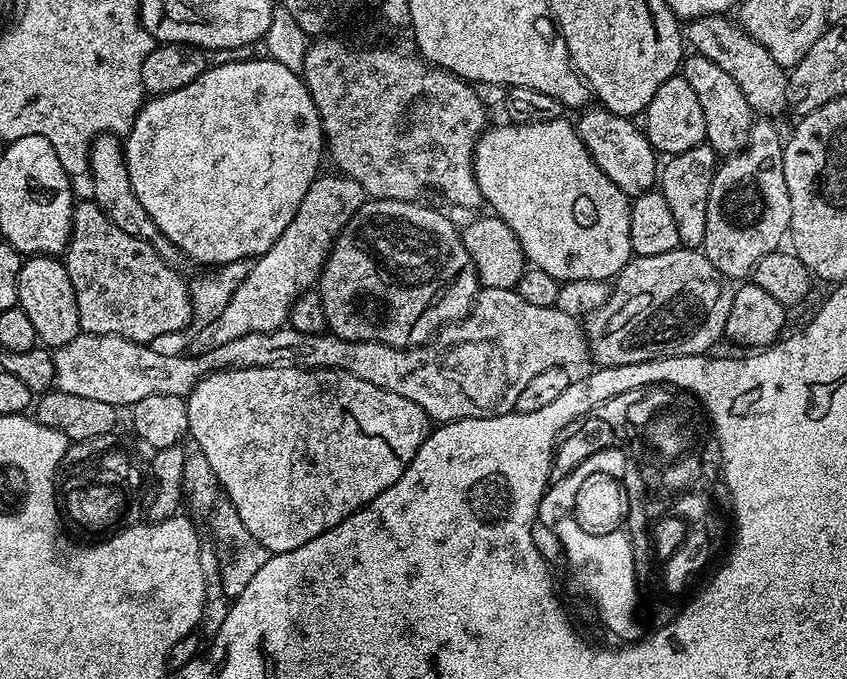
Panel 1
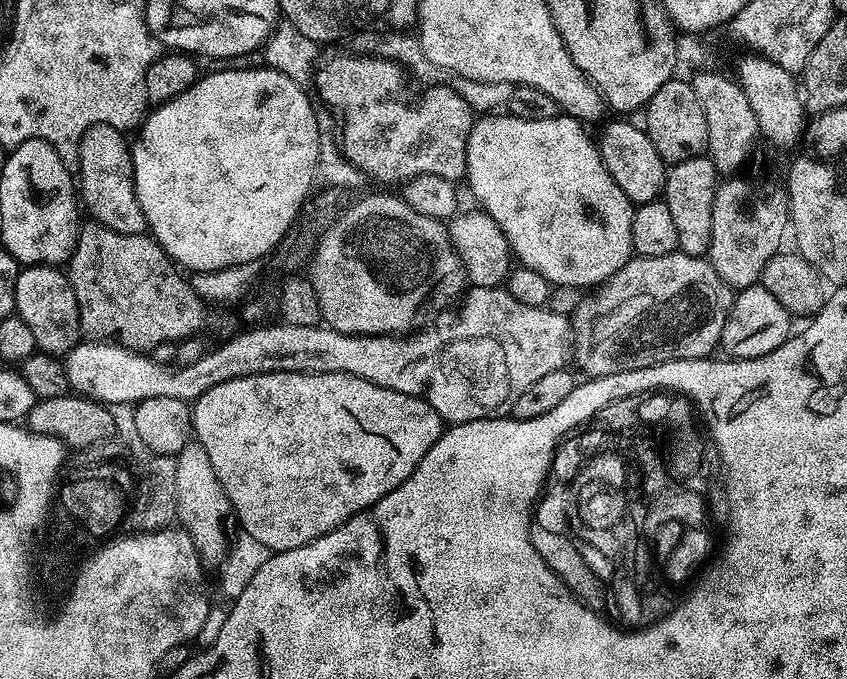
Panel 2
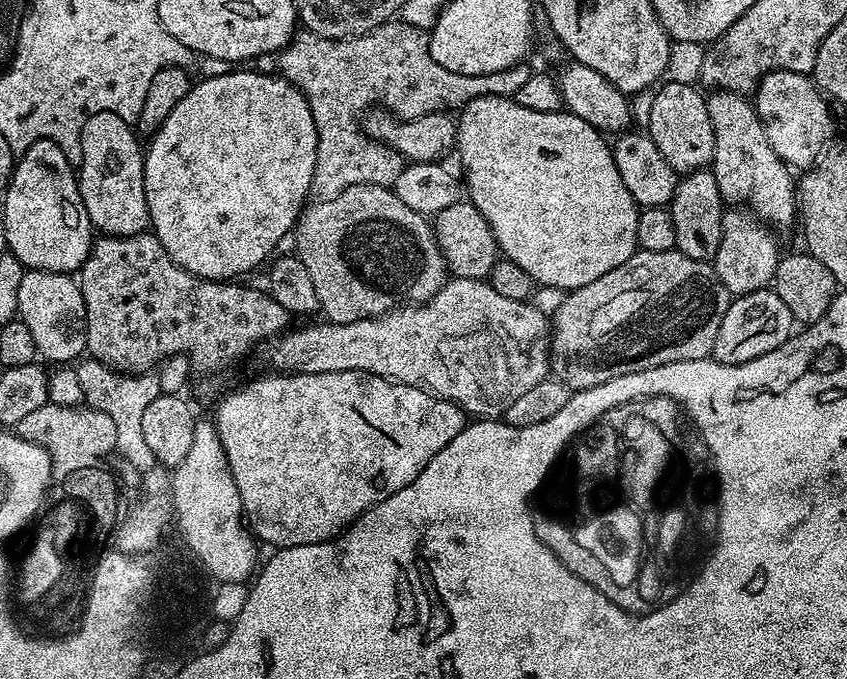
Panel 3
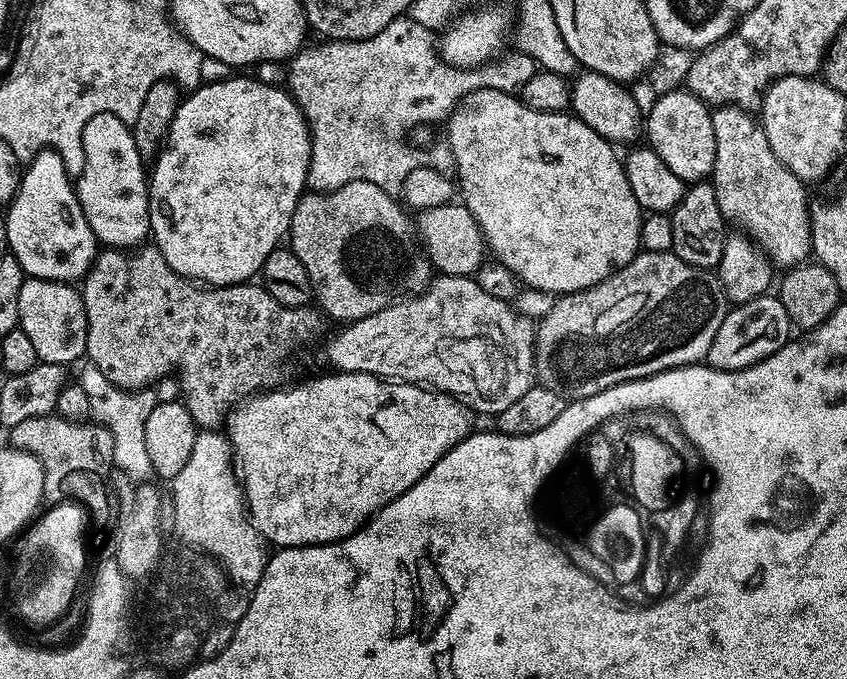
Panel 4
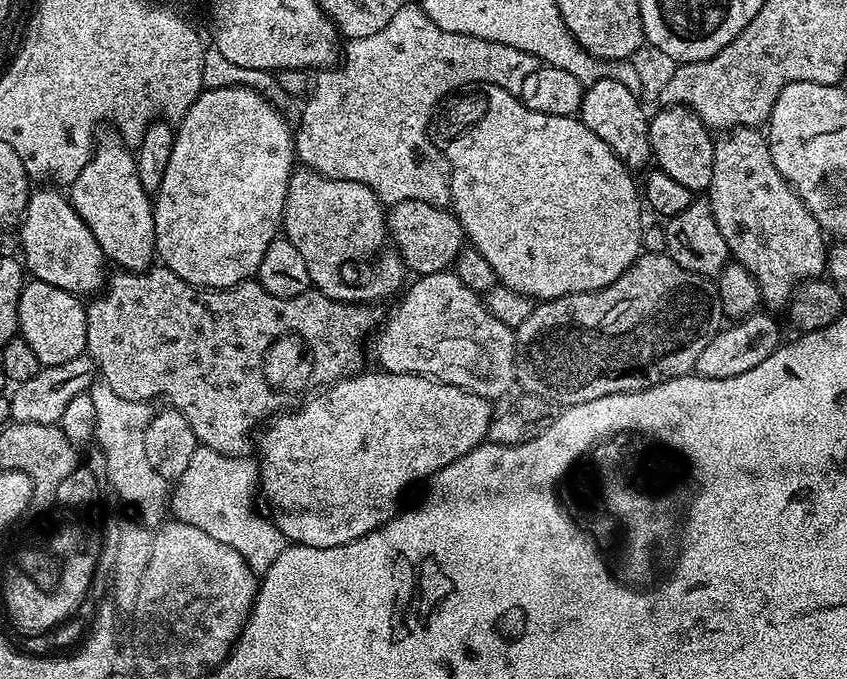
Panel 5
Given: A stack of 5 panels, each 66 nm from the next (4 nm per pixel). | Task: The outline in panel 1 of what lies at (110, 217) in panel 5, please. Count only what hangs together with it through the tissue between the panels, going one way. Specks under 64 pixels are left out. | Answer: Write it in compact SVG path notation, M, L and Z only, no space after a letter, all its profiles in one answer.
M101 133L92 140L89 148L89 171L88 178L91 178L90 192L91 199L111 218L116 226L127 232L134 232L143 237L149 243L153 243L155 250L166 261L174 262L180 256L180 251L170 243L164 236L159 235L152 219L142 204L138 202L133 192L132 183L129 178L129 170L125 164L123 143L115 133Z

